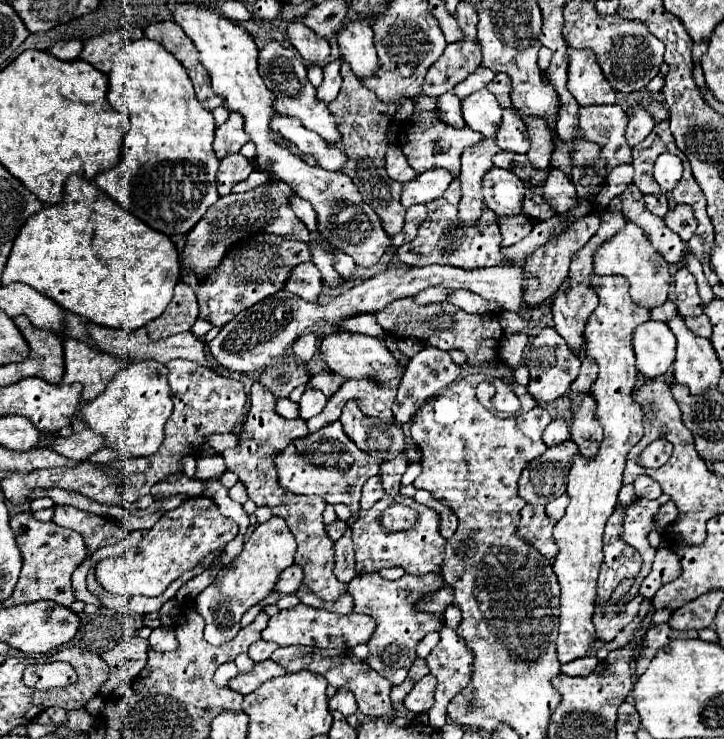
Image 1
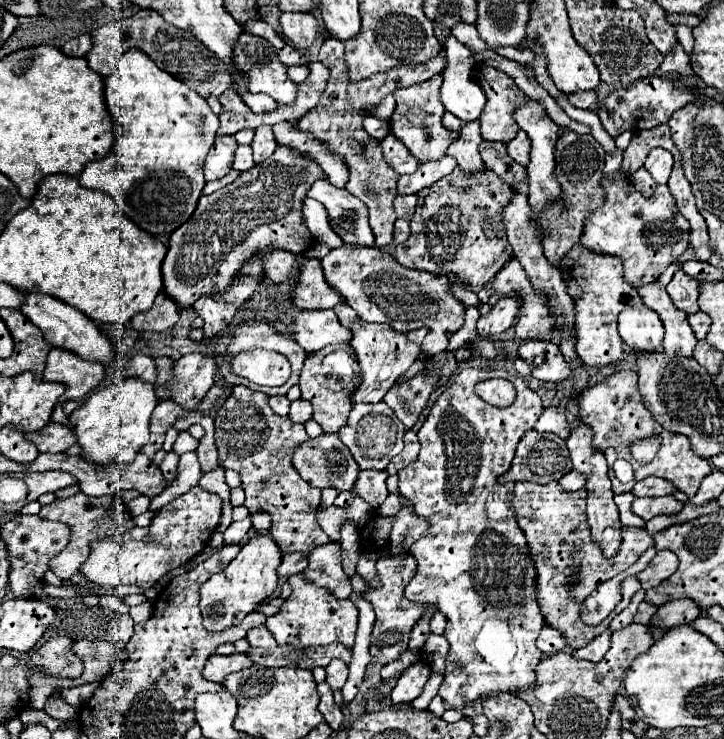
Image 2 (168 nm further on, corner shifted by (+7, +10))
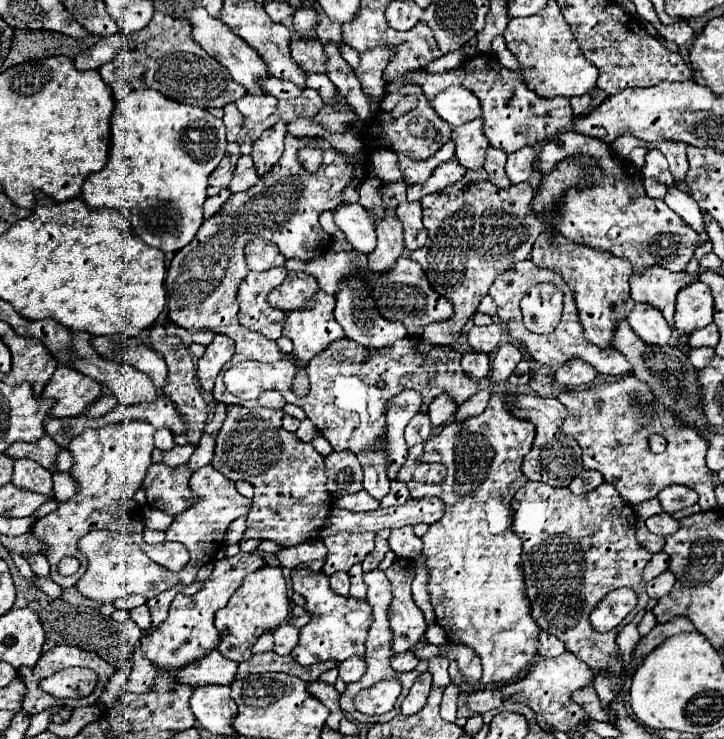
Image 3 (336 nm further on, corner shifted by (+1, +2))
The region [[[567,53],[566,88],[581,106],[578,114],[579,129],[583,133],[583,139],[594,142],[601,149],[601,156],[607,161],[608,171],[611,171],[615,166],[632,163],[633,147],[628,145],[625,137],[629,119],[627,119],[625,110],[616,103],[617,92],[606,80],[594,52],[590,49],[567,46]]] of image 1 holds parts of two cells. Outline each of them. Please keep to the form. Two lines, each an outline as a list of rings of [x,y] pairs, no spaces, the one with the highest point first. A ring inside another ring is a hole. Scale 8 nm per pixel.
[[[567,46],[566,88],[581,107],[612,105],[617,102],[617,92],[604,76],[595,54],[590,49]]]
[[[617,103],[593,105],[578,110],[579,129],[583,139],[594,142],[601,149],[602,159],[607,161],[607,169],[632,163],[633,147],[628,145],[626,112]]]

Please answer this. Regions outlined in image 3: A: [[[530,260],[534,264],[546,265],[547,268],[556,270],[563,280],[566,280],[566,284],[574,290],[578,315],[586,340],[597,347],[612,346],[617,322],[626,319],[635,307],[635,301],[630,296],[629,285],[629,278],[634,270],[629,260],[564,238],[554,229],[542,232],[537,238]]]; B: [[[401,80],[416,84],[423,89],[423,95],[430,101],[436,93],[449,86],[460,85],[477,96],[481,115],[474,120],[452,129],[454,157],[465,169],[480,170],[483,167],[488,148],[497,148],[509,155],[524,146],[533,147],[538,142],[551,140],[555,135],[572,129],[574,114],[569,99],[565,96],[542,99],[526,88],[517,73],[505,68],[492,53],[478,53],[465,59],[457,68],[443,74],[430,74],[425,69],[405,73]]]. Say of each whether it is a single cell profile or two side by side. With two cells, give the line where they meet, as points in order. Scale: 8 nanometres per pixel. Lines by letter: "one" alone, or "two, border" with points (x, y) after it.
A: one
B: two, border (481, 115), (483, 133), (490, 146)

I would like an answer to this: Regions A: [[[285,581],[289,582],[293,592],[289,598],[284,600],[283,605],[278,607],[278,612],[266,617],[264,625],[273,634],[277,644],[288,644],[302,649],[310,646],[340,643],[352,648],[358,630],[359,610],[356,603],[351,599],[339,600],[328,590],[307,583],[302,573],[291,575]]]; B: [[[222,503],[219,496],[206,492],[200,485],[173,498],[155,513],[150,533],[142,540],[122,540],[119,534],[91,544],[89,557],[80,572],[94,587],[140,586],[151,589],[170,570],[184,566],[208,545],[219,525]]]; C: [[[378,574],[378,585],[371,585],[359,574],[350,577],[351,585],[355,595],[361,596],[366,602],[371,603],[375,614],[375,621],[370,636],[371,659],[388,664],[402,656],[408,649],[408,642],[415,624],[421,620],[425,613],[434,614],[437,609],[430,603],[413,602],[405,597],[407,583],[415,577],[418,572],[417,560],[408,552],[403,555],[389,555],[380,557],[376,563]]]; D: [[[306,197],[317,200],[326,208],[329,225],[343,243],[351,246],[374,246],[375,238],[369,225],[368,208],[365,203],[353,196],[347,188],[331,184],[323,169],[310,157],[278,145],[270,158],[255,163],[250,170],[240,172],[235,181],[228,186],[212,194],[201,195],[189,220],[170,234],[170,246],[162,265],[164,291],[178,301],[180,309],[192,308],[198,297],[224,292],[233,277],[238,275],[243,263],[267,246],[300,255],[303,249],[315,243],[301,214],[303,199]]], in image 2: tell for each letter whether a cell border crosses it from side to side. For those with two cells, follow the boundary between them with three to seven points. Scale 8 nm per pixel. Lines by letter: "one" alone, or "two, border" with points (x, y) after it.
A: one
B: one
C: one
D: two, border (325, 177), (320, 176), (307, 189), (306, 196)

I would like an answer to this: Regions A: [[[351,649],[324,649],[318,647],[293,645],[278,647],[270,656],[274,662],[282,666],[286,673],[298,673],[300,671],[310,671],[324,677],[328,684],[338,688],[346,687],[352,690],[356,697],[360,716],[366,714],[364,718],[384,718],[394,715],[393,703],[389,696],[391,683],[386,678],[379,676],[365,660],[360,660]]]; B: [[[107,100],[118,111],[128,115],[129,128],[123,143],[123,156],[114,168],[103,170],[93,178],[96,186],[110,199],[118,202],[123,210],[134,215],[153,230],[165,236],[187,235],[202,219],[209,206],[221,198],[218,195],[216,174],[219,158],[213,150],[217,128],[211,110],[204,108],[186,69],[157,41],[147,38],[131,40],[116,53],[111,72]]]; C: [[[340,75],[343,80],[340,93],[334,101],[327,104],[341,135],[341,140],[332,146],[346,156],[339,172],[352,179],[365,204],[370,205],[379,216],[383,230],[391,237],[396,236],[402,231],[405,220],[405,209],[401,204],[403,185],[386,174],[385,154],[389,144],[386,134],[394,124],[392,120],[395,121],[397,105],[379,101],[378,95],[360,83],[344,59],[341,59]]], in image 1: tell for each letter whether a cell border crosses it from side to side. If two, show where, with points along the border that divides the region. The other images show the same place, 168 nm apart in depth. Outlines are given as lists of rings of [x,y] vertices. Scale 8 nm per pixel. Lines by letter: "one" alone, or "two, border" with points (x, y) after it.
A: one
B: one
C: one

